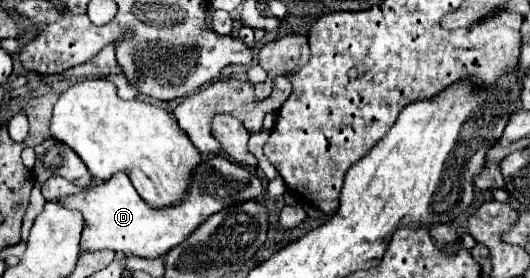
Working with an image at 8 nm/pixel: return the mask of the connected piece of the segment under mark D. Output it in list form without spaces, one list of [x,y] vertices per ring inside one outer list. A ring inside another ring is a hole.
[[[206,158],[192,174],[192,186],[188,198],[182,204],[154,210],[150,208],[134,190],[132,182],[124,172],[114,174],[96,186],[82,192],[60,198],[58,202],[70,210],[80,210],[84,216],[82,250],[114,250],[120,256],[140,256],[140,258],[160,258],[170,248],[178,246],[186,236],[190,236],[210,214],[216,214],[224,206],[244,200],[260,200],[264,188],[256,176],[250,176],[244,168],[236,172],[224,170],[224,158]]]

